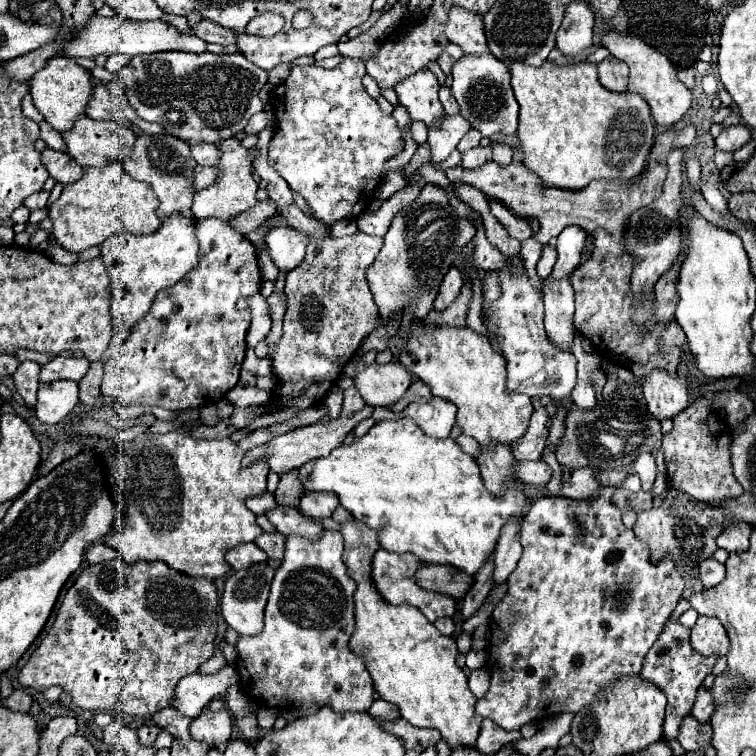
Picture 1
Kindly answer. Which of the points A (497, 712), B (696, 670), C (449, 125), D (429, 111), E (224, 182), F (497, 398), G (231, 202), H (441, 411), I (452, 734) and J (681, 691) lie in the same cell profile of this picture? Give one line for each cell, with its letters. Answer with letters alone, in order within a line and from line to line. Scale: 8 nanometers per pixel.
A
B J
C
D
E G
F
H
I

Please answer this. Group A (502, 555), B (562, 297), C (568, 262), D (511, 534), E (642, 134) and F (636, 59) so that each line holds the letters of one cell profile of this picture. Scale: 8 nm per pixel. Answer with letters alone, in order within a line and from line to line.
A D
B
C
E
F

